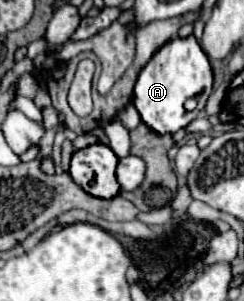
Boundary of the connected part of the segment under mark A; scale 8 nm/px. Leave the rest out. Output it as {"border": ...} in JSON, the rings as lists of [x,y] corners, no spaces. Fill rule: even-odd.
{"border":[[[194,36],[188,38],[176,38],[166,42],[152,60],[142,68],[136,88],[134,88],[134,106],[140,112],[142,122],[158,132],[158,134],[174,134],[180,128],[186,128],[198,112],[206,106],[206,100],[212,90],[212,68],[210,62],[200,48],[198,40]],[[188,98],[196,98],[198,106],[194,112],[184,110],[184,102]]]}

